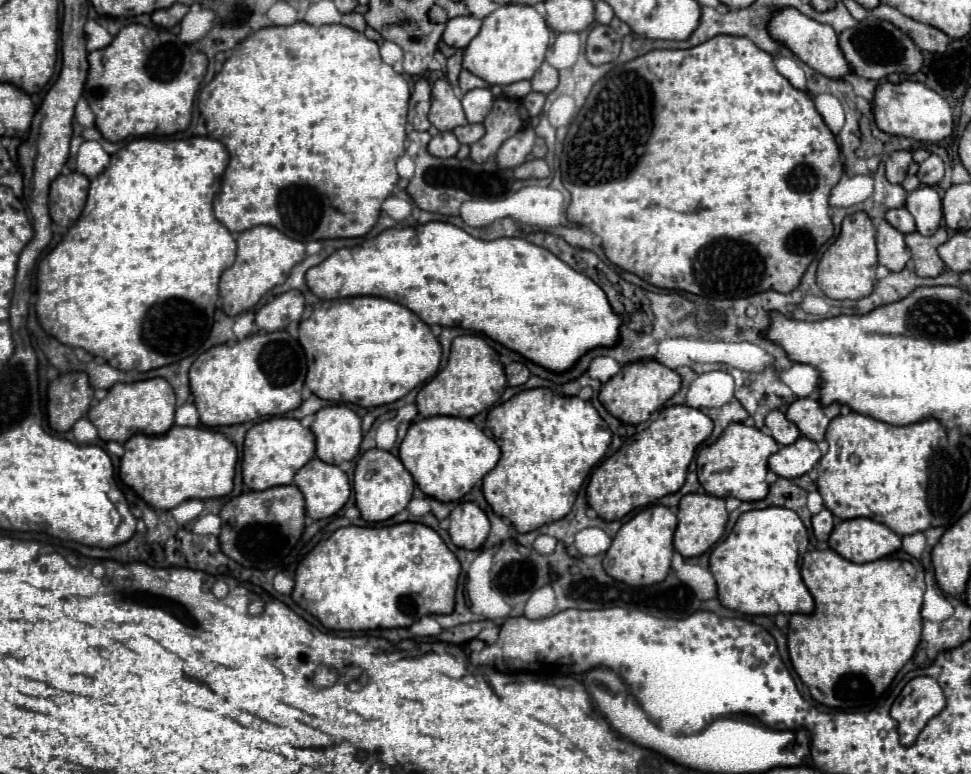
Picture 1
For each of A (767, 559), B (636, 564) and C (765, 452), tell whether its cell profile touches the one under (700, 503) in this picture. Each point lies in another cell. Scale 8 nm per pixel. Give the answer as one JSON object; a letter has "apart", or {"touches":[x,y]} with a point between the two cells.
{"A":{"touches":[715,544]},"B":{"touches":[674,531]},"C":{"touches":[715,495]}}

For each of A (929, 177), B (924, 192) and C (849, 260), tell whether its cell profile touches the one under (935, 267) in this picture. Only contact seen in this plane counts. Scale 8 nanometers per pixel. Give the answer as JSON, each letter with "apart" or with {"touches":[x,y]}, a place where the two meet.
{"A":"apart","B":{"touches":[929,235]},"C":"apart"}

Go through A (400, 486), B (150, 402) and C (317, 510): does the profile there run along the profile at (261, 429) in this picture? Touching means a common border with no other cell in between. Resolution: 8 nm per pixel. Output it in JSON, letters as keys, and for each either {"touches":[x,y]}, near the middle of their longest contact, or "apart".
{"A":"apart","B":"apart","C":{"touches":[301,468]}}

